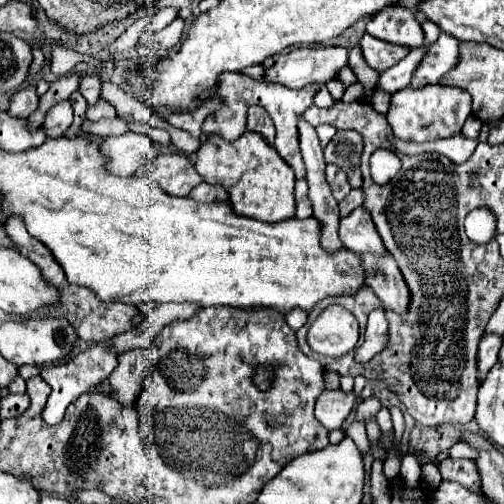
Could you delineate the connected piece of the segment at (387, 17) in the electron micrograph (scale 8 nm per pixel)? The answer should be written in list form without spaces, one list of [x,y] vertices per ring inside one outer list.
[[[387,5],[367,19],[367,33],[405,47],[423,45],[423,31],[413,11],[403,5]]]

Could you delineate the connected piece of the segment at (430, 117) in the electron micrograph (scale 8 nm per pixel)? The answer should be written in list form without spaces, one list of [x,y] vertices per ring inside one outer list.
[[[427,85],[421,89],[401,89],[391,95],[391,107],[387,113],[387,121],[395,133],[395,137],[413,143],[425,143],[435,139],[453,137],[461,131],[465,119],[471,115],[471,95],[457,87],[445,85]]]

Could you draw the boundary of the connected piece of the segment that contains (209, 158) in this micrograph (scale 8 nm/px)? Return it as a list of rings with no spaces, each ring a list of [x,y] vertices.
[[[245,131],[239,139],[227,141],[221,135],[211,135],[197,149],[195,169],[205,177],[207,183],[223,185],[229,191],[231,205],[235,213],[257,217],[259,221],[283,221],[295,215],[295,197],[293,169],[279,157],[275,147],[255,131]]]

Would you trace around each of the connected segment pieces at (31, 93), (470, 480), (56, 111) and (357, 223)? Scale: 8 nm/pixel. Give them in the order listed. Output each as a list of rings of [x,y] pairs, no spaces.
[[[29,85],[29,87],[25,87],[25,89],[19,89],[19,91],[13,95],[11,105],[9,105],[9,111],[11,111],[11,115],[15,115],[15,117],[29,117],[29,115],[33,115],[37,109],[39,109],[39,95],[37,95],[35,85]]]
[[[443,459],[439,469],[441,469],[441,475],[445,481],[457,481],[475,493],[481,489],[479,473],[477,473],[477,467],[471,459],[457,459],[457,461]]]
[[[67,99],[67,101],[59,101],[47,111],[43,127],[47,129],[47,133],[51,133],[53,139],[57,139],[71,127],[71,123],[73,123],[73,105]]]
[[[363,207],[355,209],[355,213],[341,219],[339,239],[341,239],[343,247],[347,247],[349,251],[355,251],[355,253],[389,255],[383,239],[379,237],[379,233],[371,221],[371,215]]]

